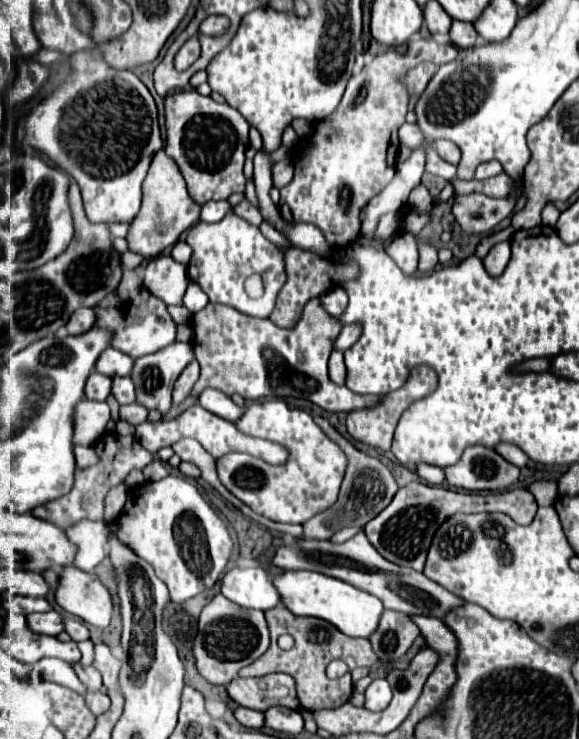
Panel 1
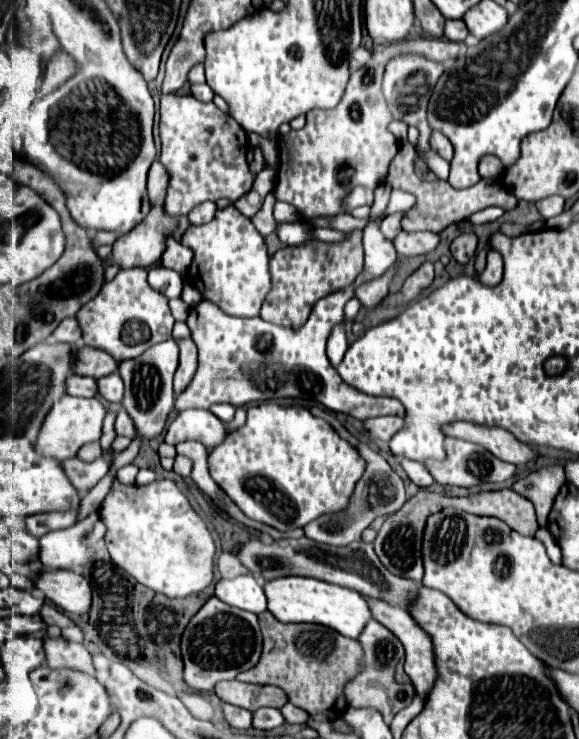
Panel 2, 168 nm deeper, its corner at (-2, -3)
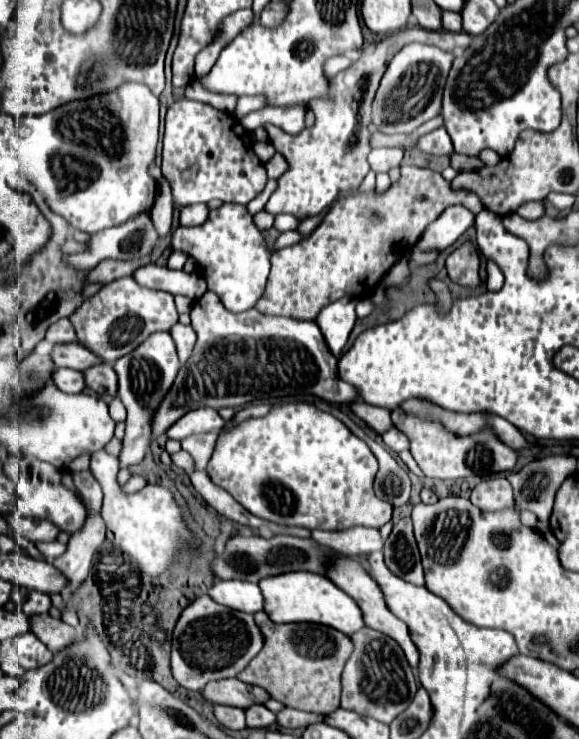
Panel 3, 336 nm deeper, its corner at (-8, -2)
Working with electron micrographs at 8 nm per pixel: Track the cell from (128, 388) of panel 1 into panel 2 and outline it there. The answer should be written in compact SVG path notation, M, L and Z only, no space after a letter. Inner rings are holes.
M117 372L111 376L99 378L97 384L99 384L99 394L105 400L109 400L109 402L121 402L123 400L123 380Z

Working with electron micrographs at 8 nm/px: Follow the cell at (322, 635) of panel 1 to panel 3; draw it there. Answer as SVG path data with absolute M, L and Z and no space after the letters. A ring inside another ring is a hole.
M263 611L255 613L255 623L263 633L263 649L251 663L237 675L237 679L263 687L269 697L285 707L329 715L339 709L341 671L351 655L353 643L337 629L315 623L289 623L277 625Z

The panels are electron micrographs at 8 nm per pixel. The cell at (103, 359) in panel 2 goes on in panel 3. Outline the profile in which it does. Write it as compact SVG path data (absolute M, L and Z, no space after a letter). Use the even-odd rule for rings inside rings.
M65 343L65 345L53 347L51 361L55 363L55 367L69 367L75 371L83 371L93 363L101 363L97 355L93 355L89 349L85 349L79 343Z

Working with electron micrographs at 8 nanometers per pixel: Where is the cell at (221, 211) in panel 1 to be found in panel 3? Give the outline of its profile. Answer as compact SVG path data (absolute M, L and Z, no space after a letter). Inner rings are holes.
M203 203L183 207L181 213L179 213L179 225L199 225L207 219L207 215L209 215L209 209Z

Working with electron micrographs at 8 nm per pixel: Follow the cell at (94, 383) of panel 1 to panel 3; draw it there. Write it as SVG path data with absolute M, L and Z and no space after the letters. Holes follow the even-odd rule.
M55 369L51 375L51 381L63 391L63 393L81 393L85 389L85 383L81 379L79 371L73 369Z

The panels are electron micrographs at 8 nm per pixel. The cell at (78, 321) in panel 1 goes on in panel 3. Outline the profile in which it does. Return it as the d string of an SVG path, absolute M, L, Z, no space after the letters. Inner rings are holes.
M59 319L57 323L53 323L53 325L47 329L47 341L49 341L51 345L59 345L59 343L71 343L71 341L77 341L71 321L69 321L69 319Z

